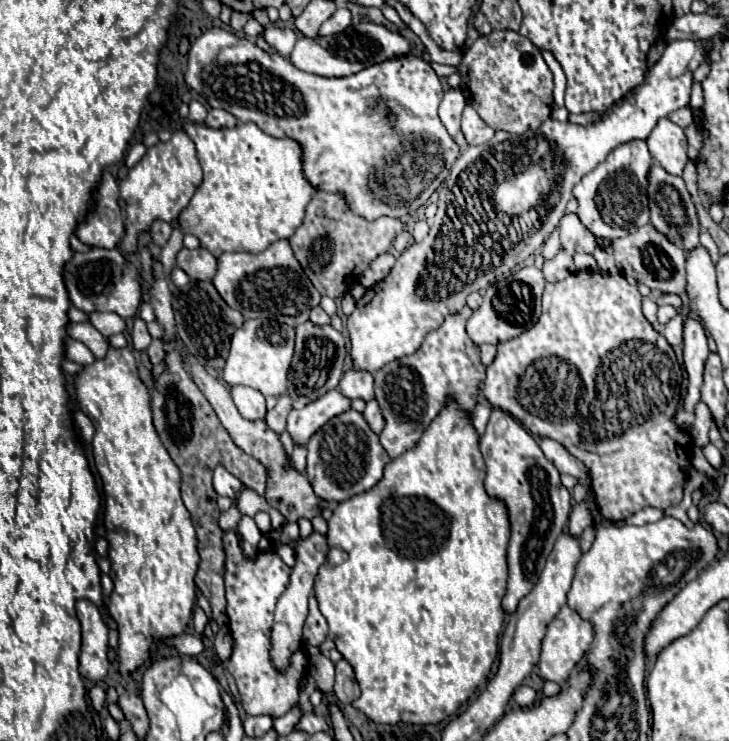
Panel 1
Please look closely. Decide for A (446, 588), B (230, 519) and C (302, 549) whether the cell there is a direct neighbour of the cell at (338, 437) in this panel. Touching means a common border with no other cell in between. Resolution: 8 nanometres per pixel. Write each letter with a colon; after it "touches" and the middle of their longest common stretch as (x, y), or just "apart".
A: touches (364, 491)
B: apart
C: apart

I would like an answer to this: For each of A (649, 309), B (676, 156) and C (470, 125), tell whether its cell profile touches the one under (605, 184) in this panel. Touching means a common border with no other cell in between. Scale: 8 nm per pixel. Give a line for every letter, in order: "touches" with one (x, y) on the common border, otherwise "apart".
A: apart
B: touches (649, 150)
C: apart

